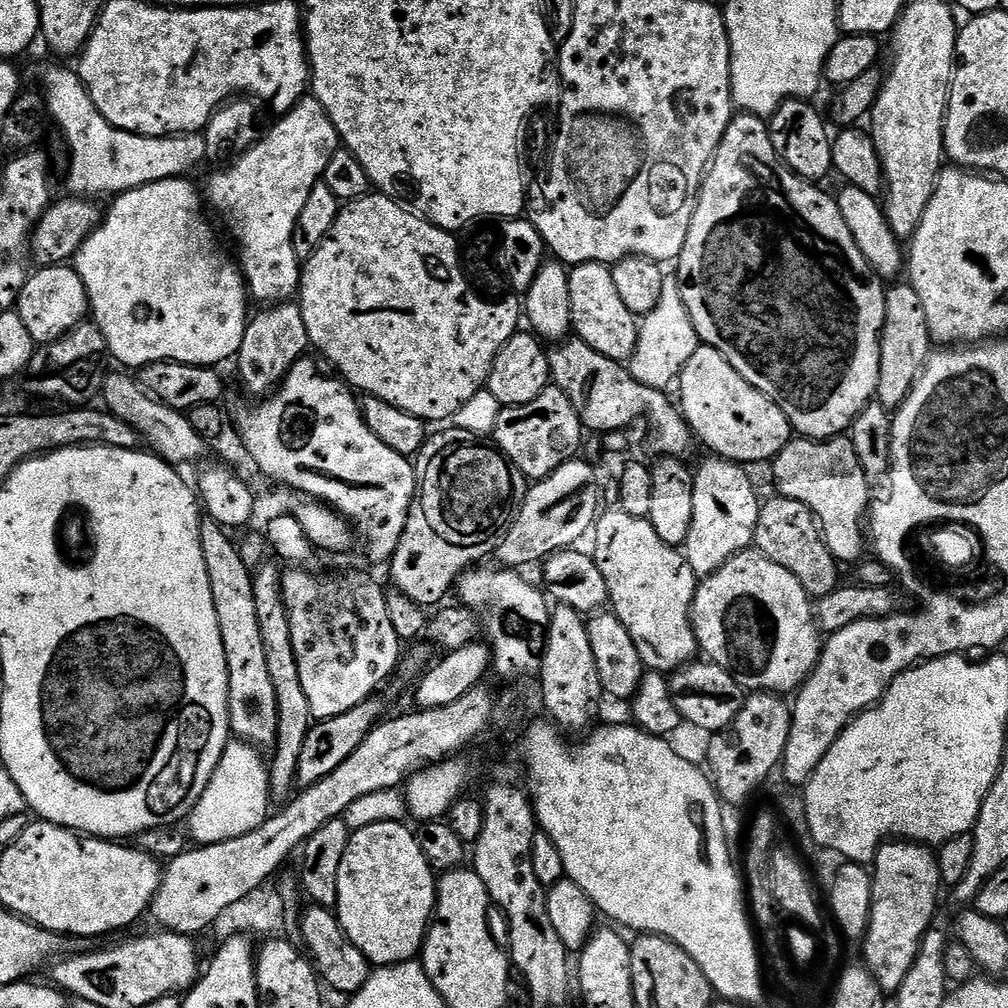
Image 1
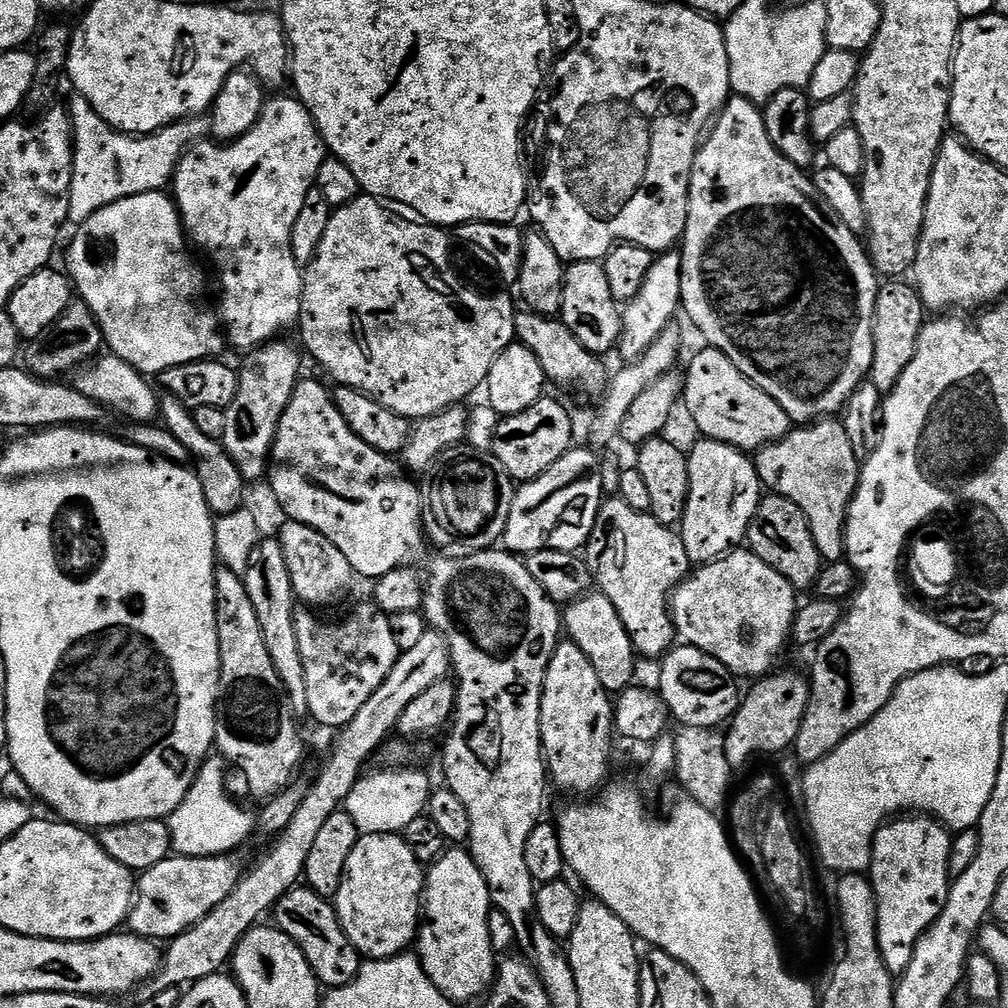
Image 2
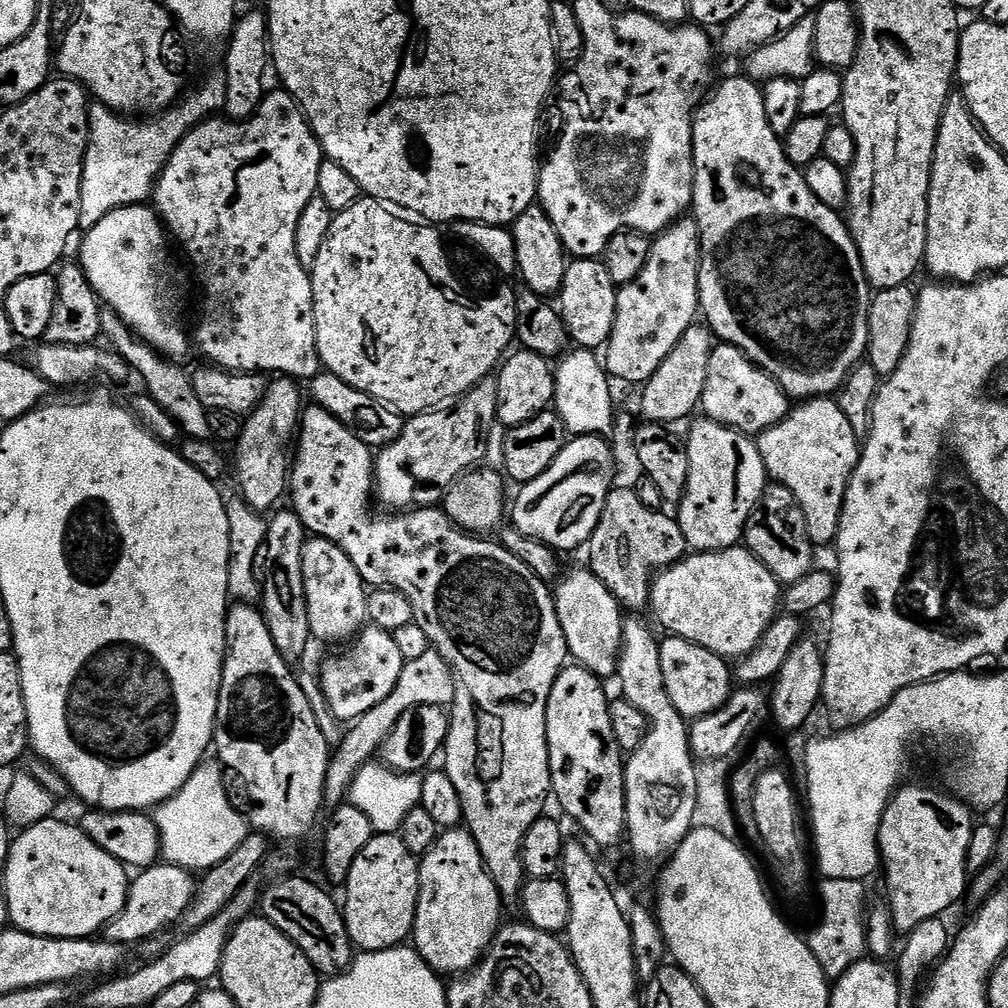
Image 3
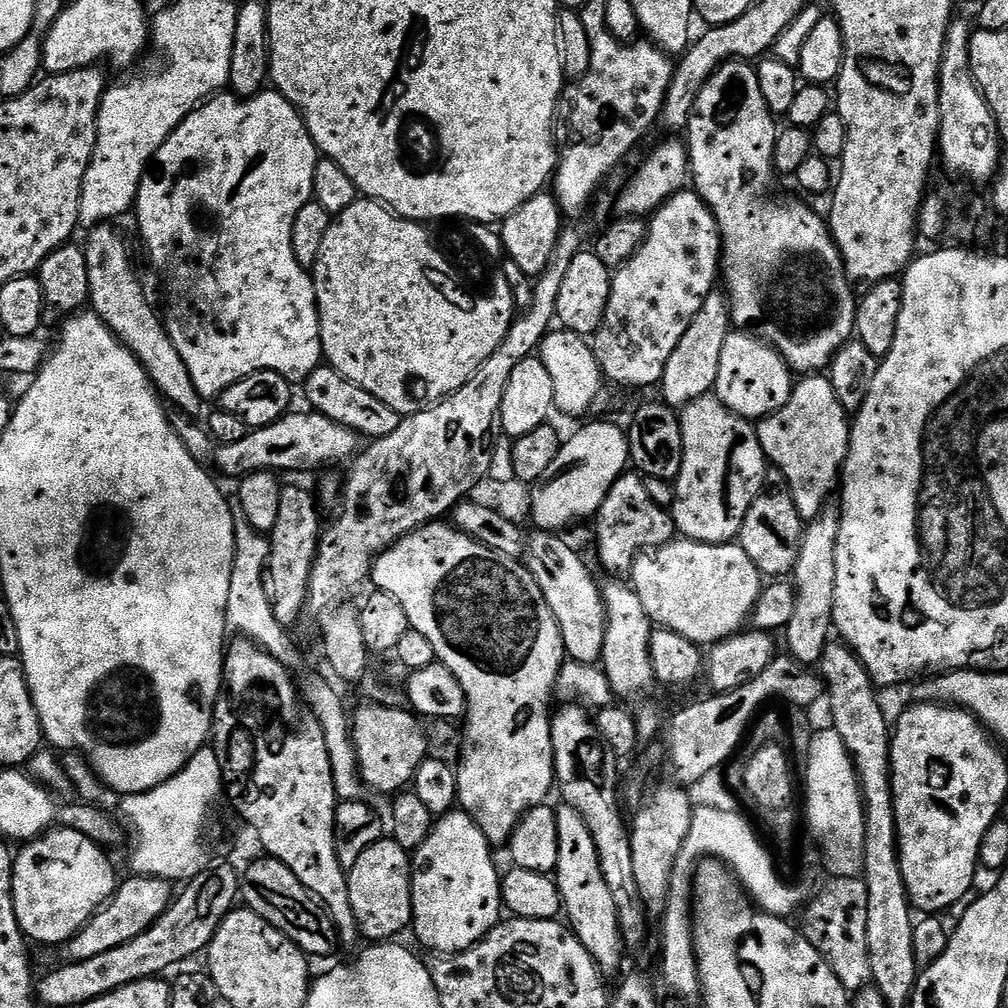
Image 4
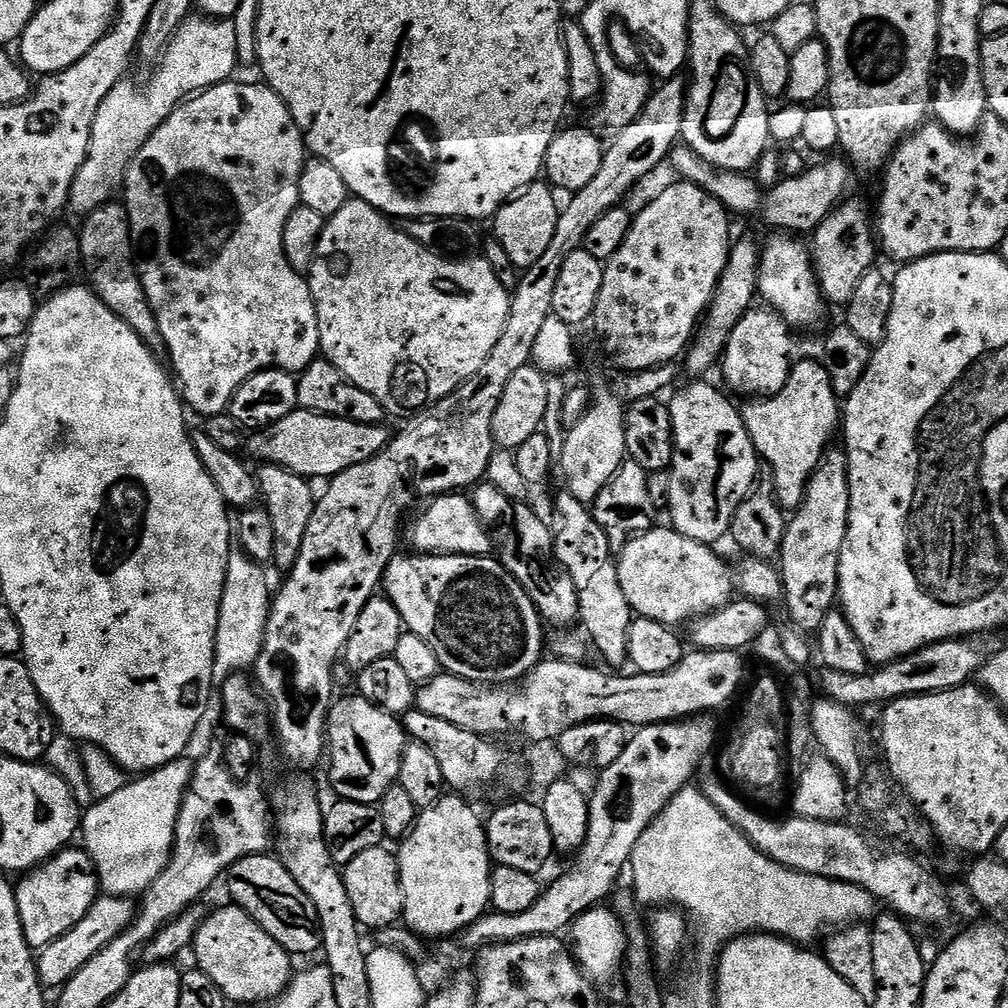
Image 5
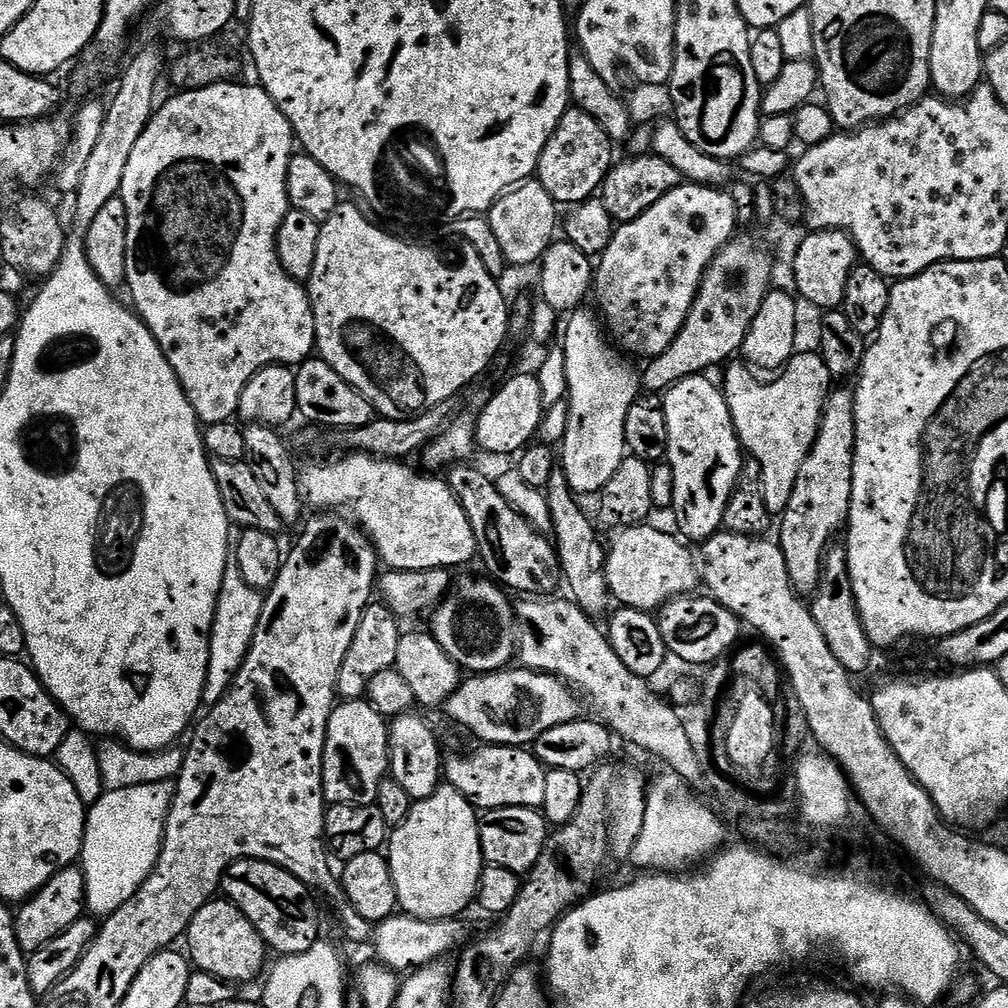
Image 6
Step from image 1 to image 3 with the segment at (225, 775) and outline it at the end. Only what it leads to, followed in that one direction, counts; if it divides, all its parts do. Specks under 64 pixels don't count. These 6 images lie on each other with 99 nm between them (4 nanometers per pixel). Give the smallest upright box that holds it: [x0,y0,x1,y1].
[154,759,250,870]

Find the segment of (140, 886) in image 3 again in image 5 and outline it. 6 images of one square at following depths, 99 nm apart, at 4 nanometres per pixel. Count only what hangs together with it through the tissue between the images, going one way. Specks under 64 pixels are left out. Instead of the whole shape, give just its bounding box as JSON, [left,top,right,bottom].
[35,895,134,990]

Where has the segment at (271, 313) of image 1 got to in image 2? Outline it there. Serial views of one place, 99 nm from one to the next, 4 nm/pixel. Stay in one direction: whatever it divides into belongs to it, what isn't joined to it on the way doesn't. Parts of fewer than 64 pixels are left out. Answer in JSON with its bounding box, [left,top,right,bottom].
[222,338,302,482]

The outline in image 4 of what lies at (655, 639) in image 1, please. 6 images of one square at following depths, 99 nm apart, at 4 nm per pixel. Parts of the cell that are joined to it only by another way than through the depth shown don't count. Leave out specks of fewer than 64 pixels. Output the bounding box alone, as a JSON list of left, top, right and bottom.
[594,475,677,574]

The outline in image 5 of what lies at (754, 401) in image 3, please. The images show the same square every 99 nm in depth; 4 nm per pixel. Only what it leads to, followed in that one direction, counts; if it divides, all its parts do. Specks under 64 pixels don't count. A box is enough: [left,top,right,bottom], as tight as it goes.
[722,306,794,398]

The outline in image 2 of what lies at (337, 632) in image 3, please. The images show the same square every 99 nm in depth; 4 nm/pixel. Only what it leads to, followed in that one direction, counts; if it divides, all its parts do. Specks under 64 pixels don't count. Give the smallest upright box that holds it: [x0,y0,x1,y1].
[278,521,356,608]

